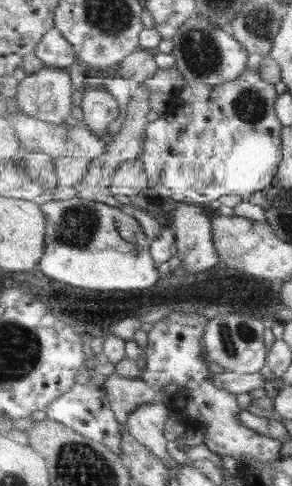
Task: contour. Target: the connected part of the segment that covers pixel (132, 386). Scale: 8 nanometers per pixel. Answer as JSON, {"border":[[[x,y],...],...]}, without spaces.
{"border":[[[115,372],[106,377],[103,388],[108,394],[109,405],[121,424],[129,422],[130,414],[135,409],[161,399],[157,389],[141,378],[130,379]]]}

